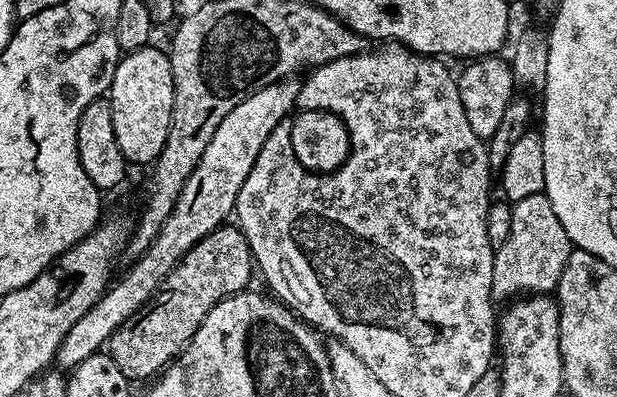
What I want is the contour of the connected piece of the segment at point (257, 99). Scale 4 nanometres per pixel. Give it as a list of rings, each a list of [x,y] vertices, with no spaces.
[[[296,77],[280,79],[274,85],[258,89],[258,93],[250,93],[242,105],[234,105],[234,109],[222,117],[222,125],[218,125],[214,137],[210,137],[206,153],[202,153],[170,217],[166,217],[152,244],[120,280],[117,278],[109,286],[89,311],[82,313],[79,321],[70,325],[70,333],[66,333],[62,345],[56,351],[54,363],[57,368],[77,367],[86,361],[86,357],[97,354],[107,344],[109,337],[155,295],[164,276],[179,265],[181,257],[198,241],[202,241],[202,237],[221,226],[227,220],[224,219],[227,215],[229,218],[235,212],[242,181],[250,177],[250,169],[254,169],[254,161],[258,161],[258,153],[262,153],[266,137],[270,137],[276,126],[293,114],[300,84],[301,80]]]

